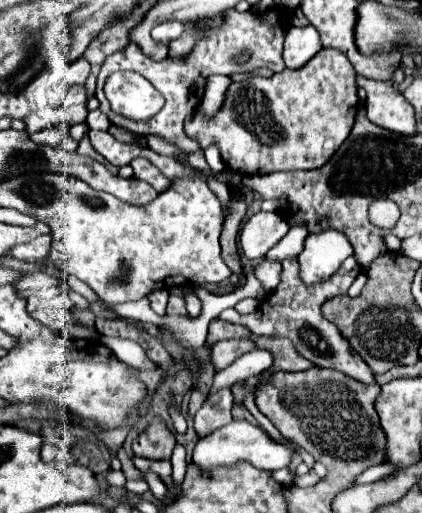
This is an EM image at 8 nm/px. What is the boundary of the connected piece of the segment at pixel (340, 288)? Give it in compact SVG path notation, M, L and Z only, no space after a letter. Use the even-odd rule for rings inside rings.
M351 256L345 260L345 266L341 266L341 270L335 276L331 276L331 280L317 284L315 288L305 288L305 284L299 280L297 260L285 260L283 272L281 272L281 284L273 290L271 296L265 296L261 300L259 308L253 314L243 316L235 308L227 308L219 314L219 318L233 322L233 324L243 324L257 336L287 336L293 340L295 348L299 348L299 354L303 354L307 360L315 362L317 366L335 368L359 382L375 384L371 368L367 368L363 358L347 344L347 340L341 336L341 332L321 316L321 304L331 296L347 294L349 286L361 274L361 270L363 268L359 266L359 262Z

